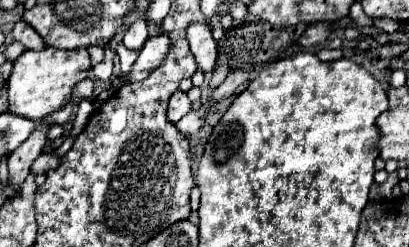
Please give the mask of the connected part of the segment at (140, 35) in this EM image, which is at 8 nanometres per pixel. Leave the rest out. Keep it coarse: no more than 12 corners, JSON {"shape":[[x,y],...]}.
{"shape":[[146,21],[126,29],[122,43],[128,49],[142,49],[148,39]]}

